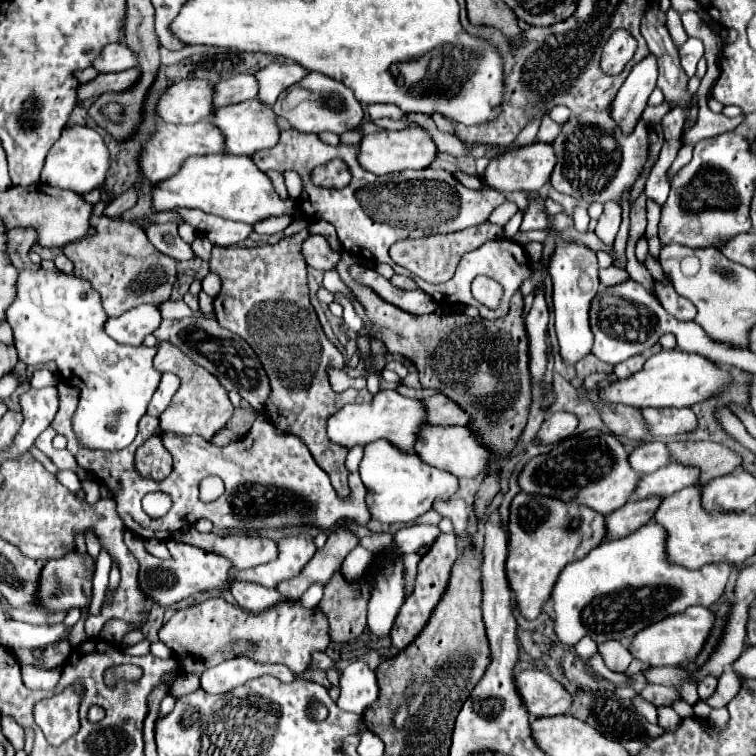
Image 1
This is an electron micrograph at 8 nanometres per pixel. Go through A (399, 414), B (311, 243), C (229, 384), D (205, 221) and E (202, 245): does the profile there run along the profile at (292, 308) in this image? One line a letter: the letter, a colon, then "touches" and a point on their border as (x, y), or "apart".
A: touches (327, 433)
B: touches (301, 250)
C: touches (253, 352)
D: touches (224, 246)
E: touches (210, 253)

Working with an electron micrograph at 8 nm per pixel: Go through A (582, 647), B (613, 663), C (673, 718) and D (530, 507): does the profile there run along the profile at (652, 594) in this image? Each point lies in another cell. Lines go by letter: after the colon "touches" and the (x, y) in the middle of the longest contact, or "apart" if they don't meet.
A: touches (584, 636)
B: touches (609, 640)
C: apart
D: touches (574, 561)

